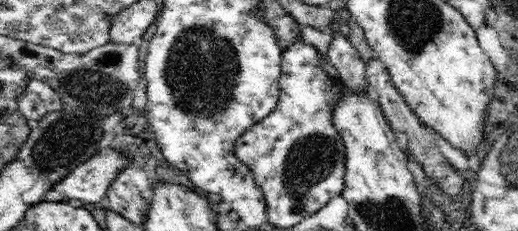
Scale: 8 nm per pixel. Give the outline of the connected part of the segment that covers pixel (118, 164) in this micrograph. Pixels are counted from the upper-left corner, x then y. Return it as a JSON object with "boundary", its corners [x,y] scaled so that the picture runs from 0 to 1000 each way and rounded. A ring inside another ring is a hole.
{"boundary":[[[210,636],[203,667],[185,667],[164,710],[153,710],[122,779],[102,797],[102,818],[120,831],[131,870],[147,857],[162,879],[191,879],[207,848],[207,814],[249,714],[226,645]]]}

